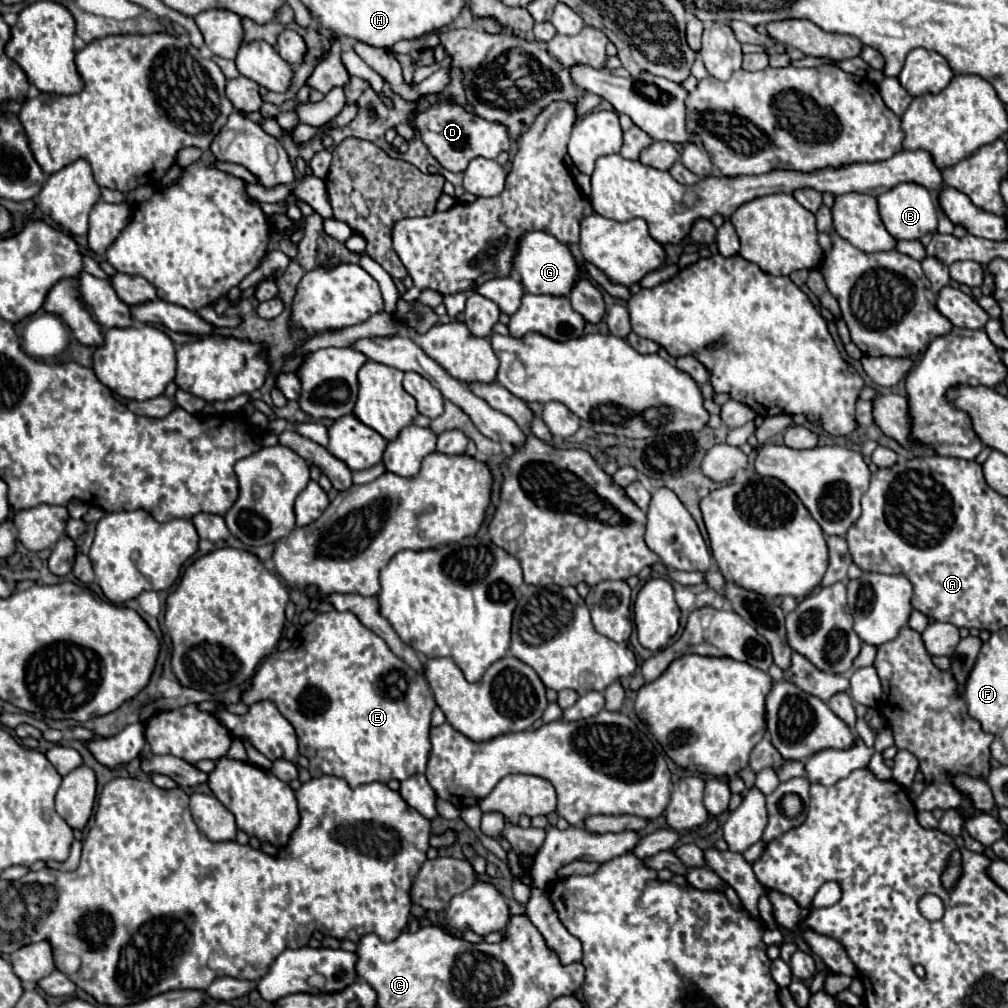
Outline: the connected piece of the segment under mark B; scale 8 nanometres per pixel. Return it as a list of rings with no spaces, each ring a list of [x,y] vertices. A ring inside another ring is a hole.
[[[898,183],[896,187],[878,195],[878,209],[888,233],[898,239],[920,239],[930,231],[934,233],[938,225],[938,209],[932,201],[932,195],[918,183]]]

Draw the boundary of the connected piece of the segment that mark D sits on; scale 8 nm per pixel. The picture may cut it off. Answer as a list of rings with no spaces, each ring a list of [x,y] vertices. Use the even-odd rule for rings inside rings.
[[[438,97],[428,109],[414,113],[414,123],[420,127],[420,137],[426,143],[430,155],[448,171],[462,173],[466,171],[468,163],[476,157],[484,159],[496,159],[498,153],[510,151],[512,139],[508,135],[508,127],[498,121],[482,119],[470,111],[466,111],[462,105]]]

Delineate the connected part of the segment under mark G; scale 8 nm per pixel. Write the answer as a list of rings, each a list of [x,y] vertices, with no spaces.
[[[526,231],[518,239],[518,251],[512,259],[512,269],[518,273],[524,291],[528,293],[554,293],[554,295],[568,295],[574,281],[580,277],[578,263],[570,255],[568,247],[562,245],[556,237],[550,237],[542,231]]]

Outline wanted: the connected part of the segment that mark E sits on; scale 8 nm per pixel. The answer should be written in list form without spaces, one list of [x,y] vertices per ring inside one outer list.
[[[328,611],[328,613],[320,613],[314,617],[312,623],[304,625],[300,635],[294,639],[292,647],[286,649],[286,651],[276,651],[272,653],[270,657],[266,657],[258,671],[256,671],[256,677],[252,681],[252,689],[248,689],[244,695],[242,695],[242,701],[246,705],[254,705],[258,701],[272,701],[278,711],[292,723],[292,727],[296,729],[296,735],[298,735],[298,745],[300,745],[300,753],[308,757],[310,761],[310,775],[312,777],[320,777],[320,775],[334,775],[334,777],[340,777],[344,779],[352,789],[358,787],[358,785],[366,785],[366,783],[374,783],[374,781],[380,781],[380,783],[388,783],[390,779],[398,779],[398,781],[404,781],[412,775],[418,775],[418,773],[424,773],[426,771],[426,761],[428,761],[428,755],[430,755],[430,739],[428,739],[428,731],[430,731],[430,717],[432,717],[432,709],[436,705],[434,697],[432,697],[432,691],[430,691],[430,685],[428,681],[420,675],[420,673],[414,673],[414,669],[410,669],[402,659],[398,659],[386,645],[386,641],[382,637],[378,637],[376,633],[372,633],[368,627],[364,627],[358,617],[350,611]]]

